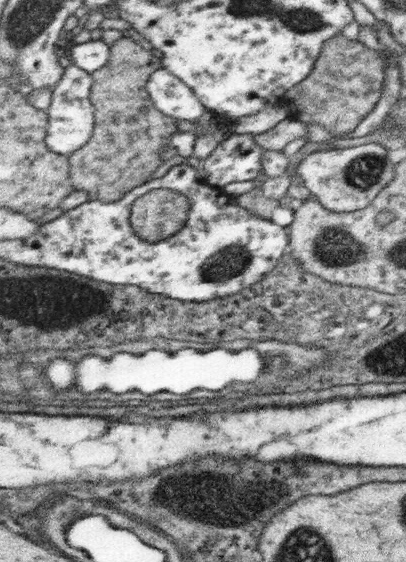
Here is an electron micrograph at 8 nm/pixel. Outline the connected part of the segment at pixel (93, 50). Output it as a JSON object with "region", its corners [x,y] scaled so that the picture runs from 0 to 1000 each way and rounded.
{"region":[[[222,71],[185,78],[172,93],[177,114],[224,130],[254,121],[268,110],[273,100],[271,82],[249,71]]]}

